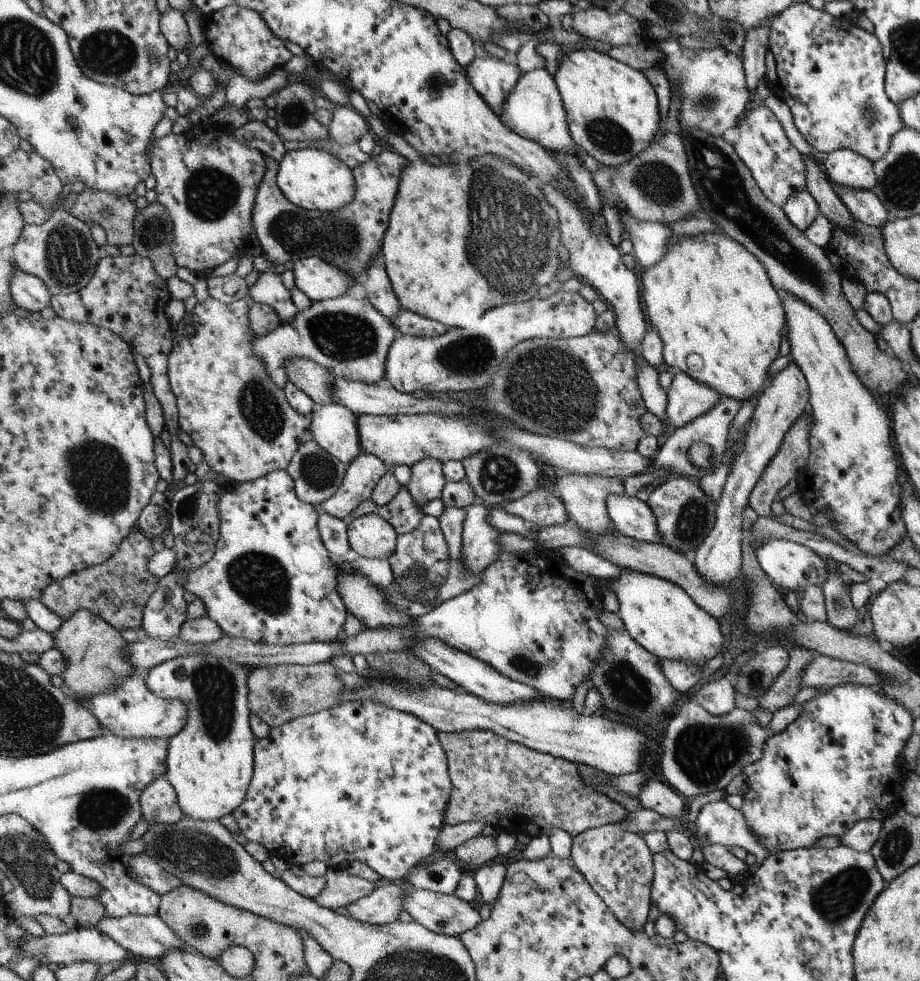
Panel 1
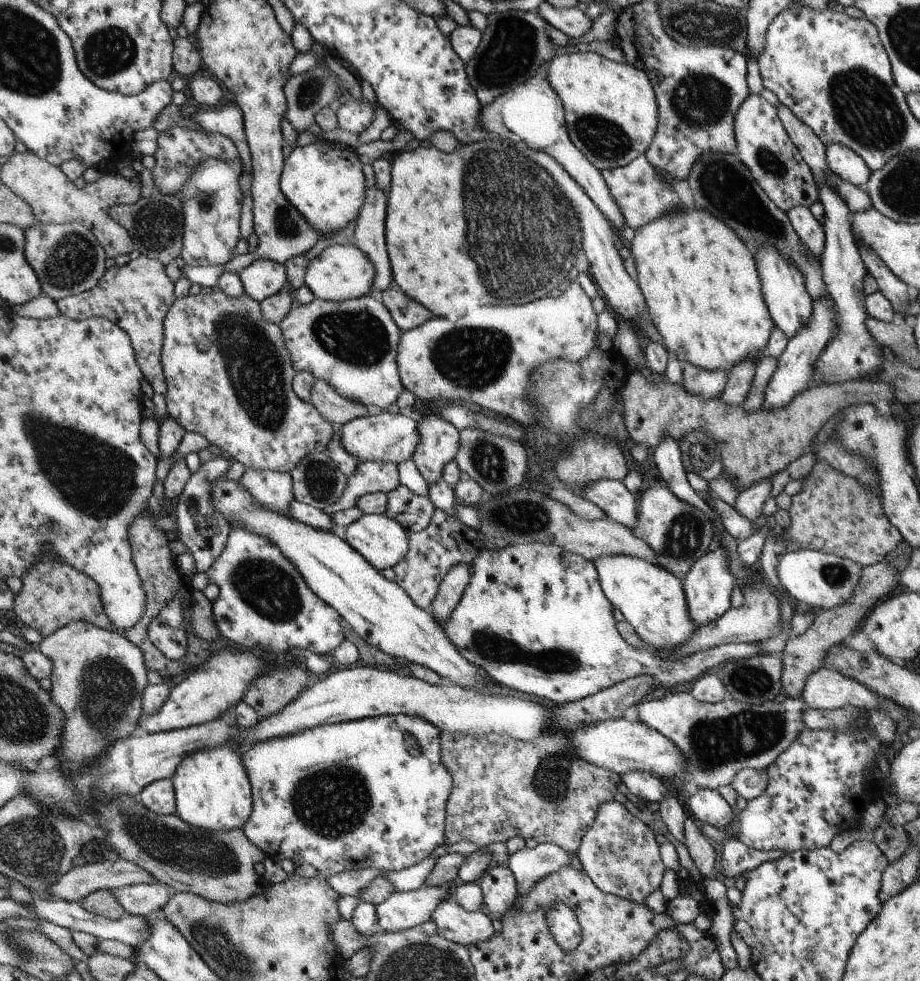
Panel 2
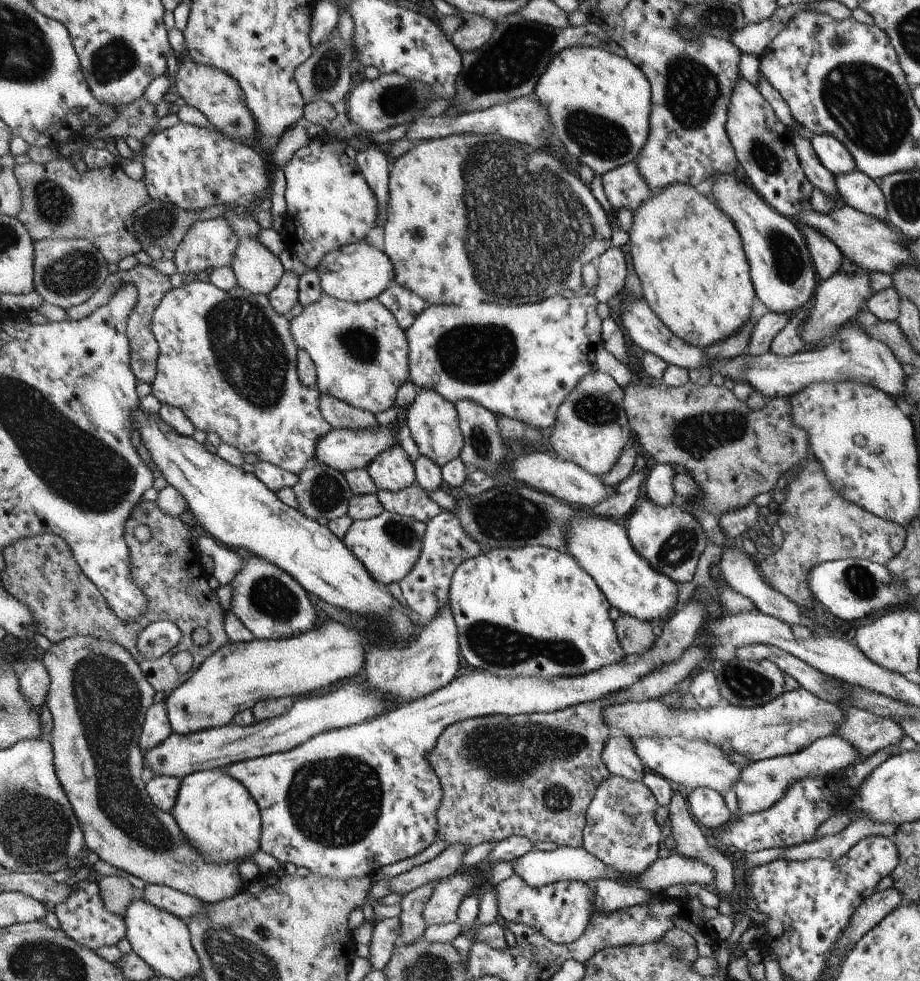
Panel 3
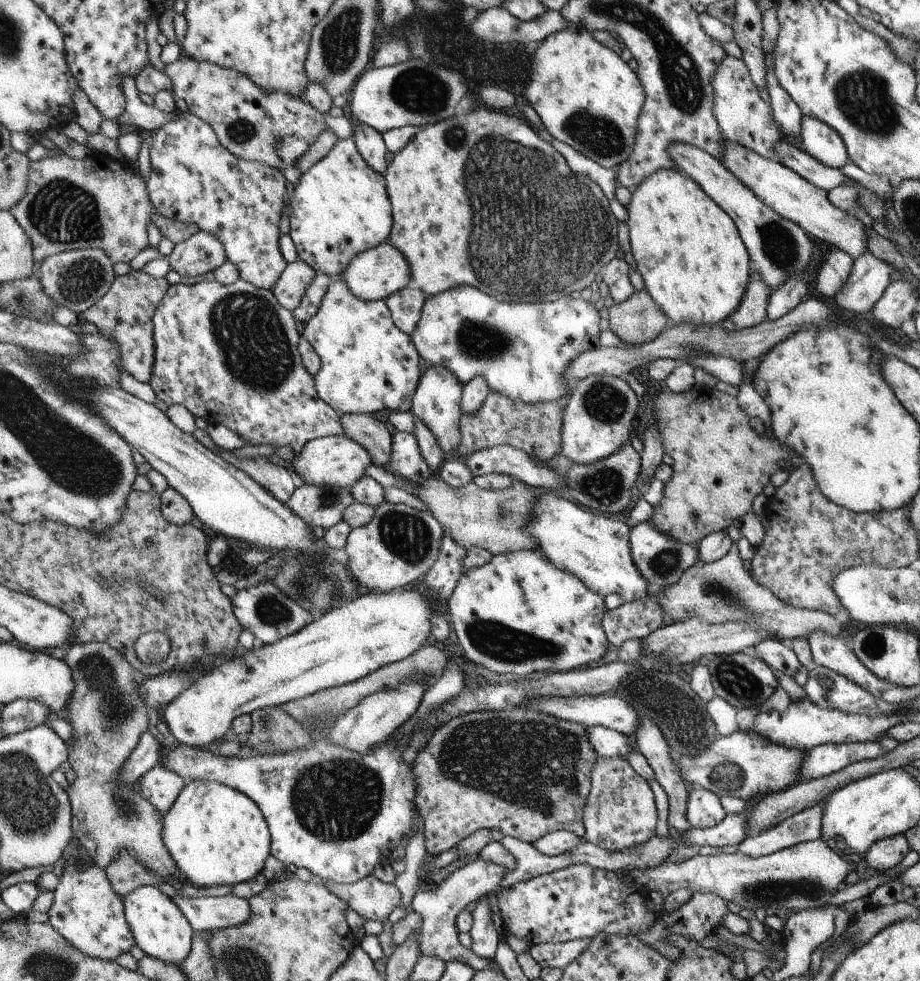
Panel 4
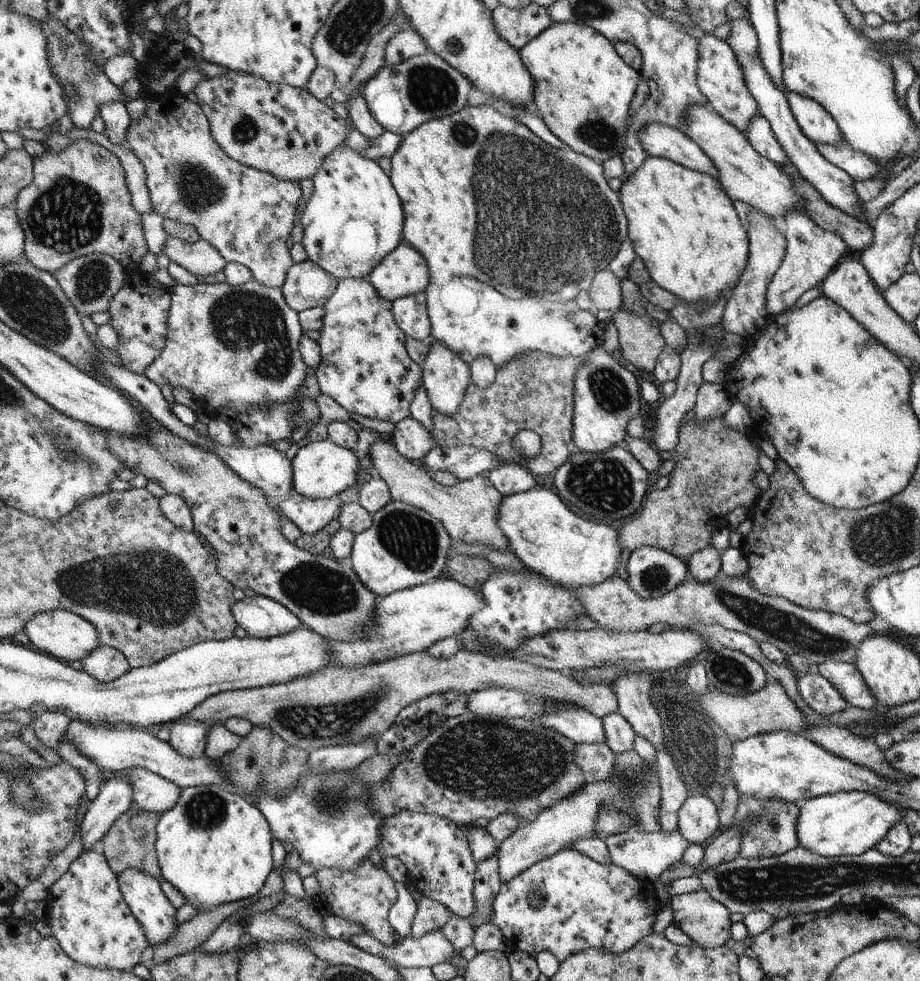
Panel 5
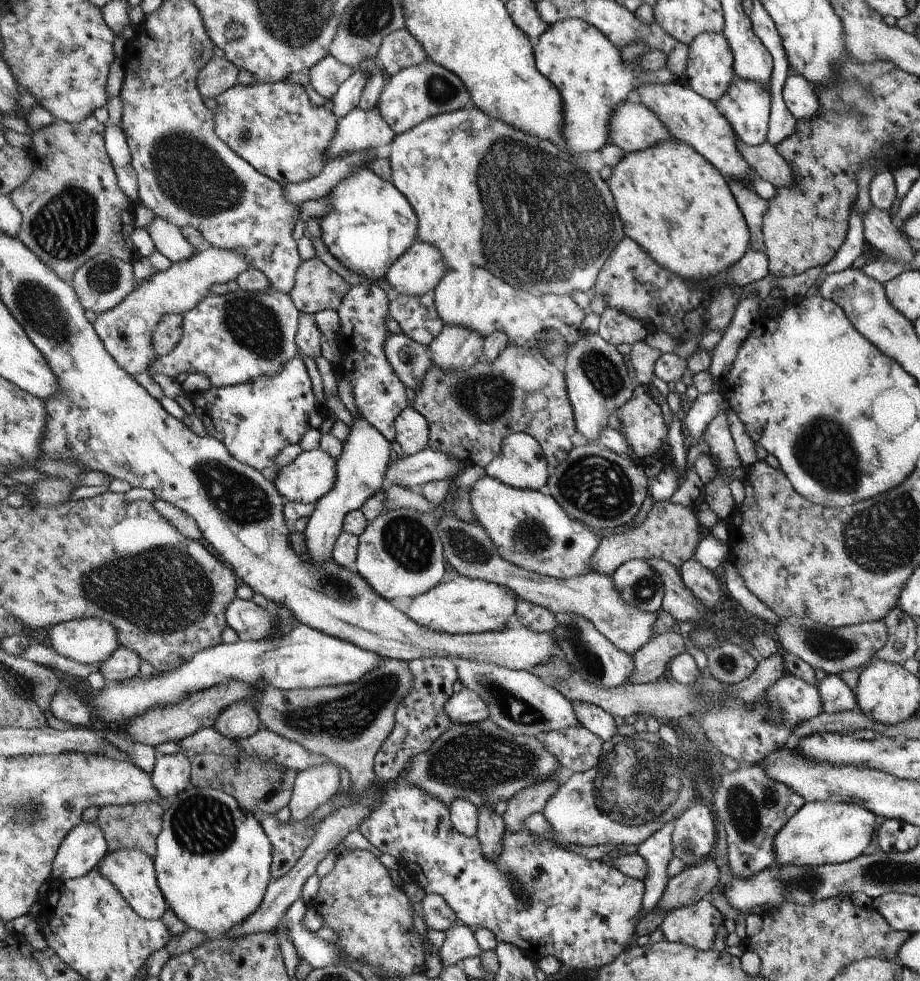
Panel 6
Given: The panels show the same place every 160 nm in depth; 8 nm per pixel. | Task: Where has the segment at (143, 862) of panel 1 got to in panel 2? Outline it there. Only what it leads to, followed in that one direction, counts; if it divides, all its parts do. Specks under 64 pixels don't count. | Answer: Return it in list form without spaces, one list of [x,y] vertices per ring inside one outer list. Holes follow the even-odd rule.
[[[122,859],[85,863],[72,867],[64,877],[57,878],[51,886],[54,901],[80,902],[90,893],[130,885],[150,884],[155,880],[146,869]]]

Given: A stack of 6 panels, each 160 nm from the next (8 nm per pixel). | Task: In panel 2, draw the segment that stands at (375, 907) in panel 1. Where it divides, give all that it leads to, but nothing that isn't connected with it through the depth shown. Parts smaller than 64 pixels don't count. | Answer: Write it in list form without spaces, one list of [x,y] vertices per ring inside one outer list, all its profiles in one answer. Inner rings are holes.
[[[426,887],[419,890],[396,892],[377,906],[377,919],[382,932],[419,928],[424,922],[432,921],[439,903],[450,894],[443,887]]]

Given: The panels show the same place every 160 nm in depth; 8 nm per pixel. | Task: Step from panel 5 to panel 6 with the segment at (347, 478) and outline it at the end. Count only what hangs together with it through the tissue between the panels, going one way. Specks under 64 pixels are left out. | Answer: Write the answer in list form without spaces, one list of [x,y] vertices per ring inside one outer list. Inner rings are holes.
[[[322,449],[302,451],[294,462],[271,477],[284,501],[314,504],[330,493],[337,480],[337,464]]]

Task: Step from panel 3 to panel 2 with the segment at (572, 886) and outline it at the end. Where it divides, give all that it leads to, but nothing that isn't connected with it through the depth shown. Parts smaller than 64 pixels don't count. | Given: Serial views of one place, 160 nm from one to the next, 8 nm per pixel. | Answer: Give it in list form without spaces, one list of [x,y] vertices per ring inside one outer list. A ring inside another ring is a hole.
[[[506,864],[492,865],[479,880],[483,894],[484,909],[497,918],[515,904],[516,879]],[[560,901],[548,912],[546,920],[555,942],[559,943],[564,951],[573,951],[580,944],[582,927],[571,906]]]

